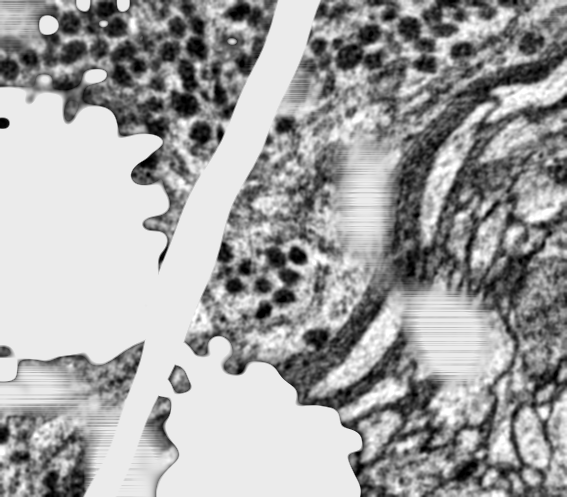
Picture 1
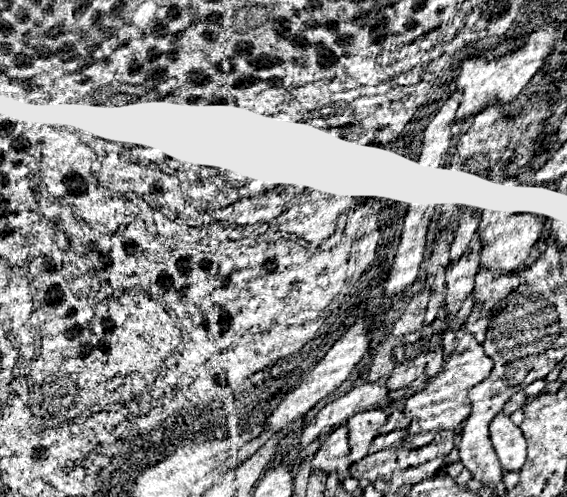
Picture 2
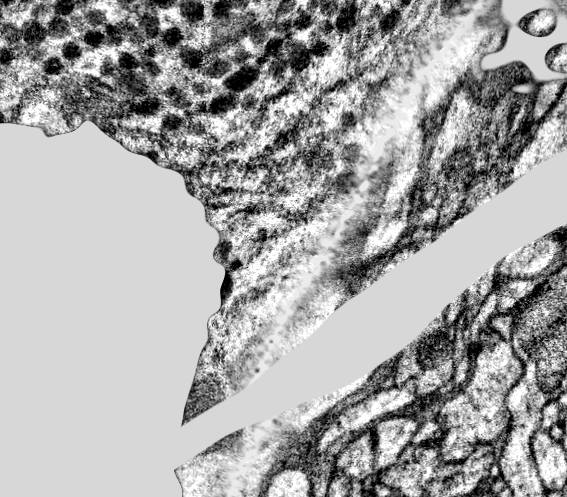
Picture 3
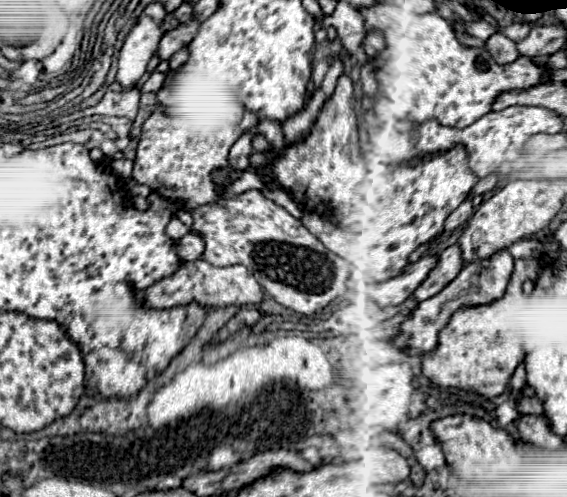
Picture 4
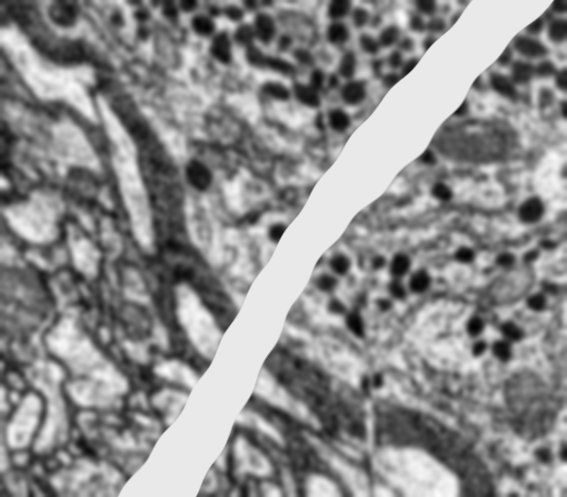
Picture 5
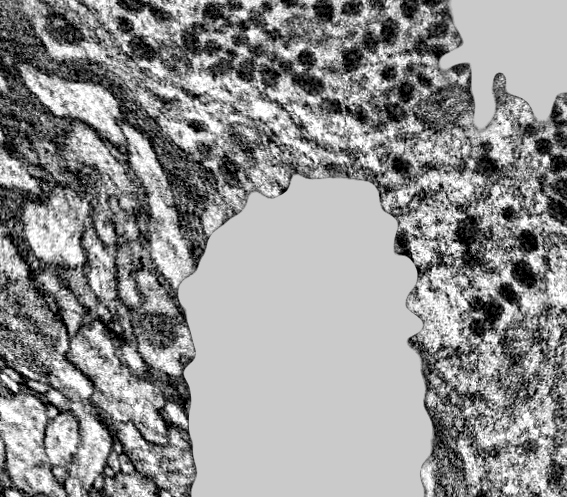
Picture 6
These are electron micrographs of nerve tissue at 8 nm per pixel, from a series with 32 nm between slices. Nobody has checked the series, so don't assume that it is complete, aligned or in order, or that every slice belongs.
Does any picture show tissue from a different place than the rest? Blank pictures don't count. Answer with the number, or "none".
4

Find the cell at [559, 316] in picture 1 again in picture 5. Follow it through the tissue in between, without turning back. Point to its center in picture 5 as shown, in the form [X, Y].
[9, 307]

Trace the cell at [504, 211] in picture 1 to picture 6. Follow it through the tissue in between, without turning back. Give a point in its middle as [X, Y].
[98, 264]

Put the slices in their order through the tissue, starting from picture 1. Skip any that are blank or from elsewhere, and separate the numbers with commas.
1, 5, 2, 3, 6

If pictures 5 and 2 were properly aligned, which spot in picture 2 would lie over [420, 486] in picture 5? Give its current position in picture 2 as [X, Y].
[183, 486]

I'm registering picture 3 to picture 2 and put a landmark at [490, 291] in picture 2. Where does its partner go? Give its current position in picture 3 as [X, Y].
[514, 290]

